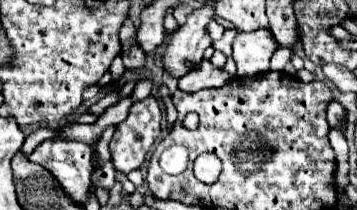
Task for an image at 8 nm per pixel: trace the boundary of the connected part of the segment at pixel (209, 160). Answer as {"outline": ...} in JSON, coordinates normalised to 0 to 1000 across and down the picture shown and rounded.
{"outline":[[[569,729],[546,757],[541,814],[563,867],[594,876],[608,862],[619,824],[619,767],[605,738]]]}

